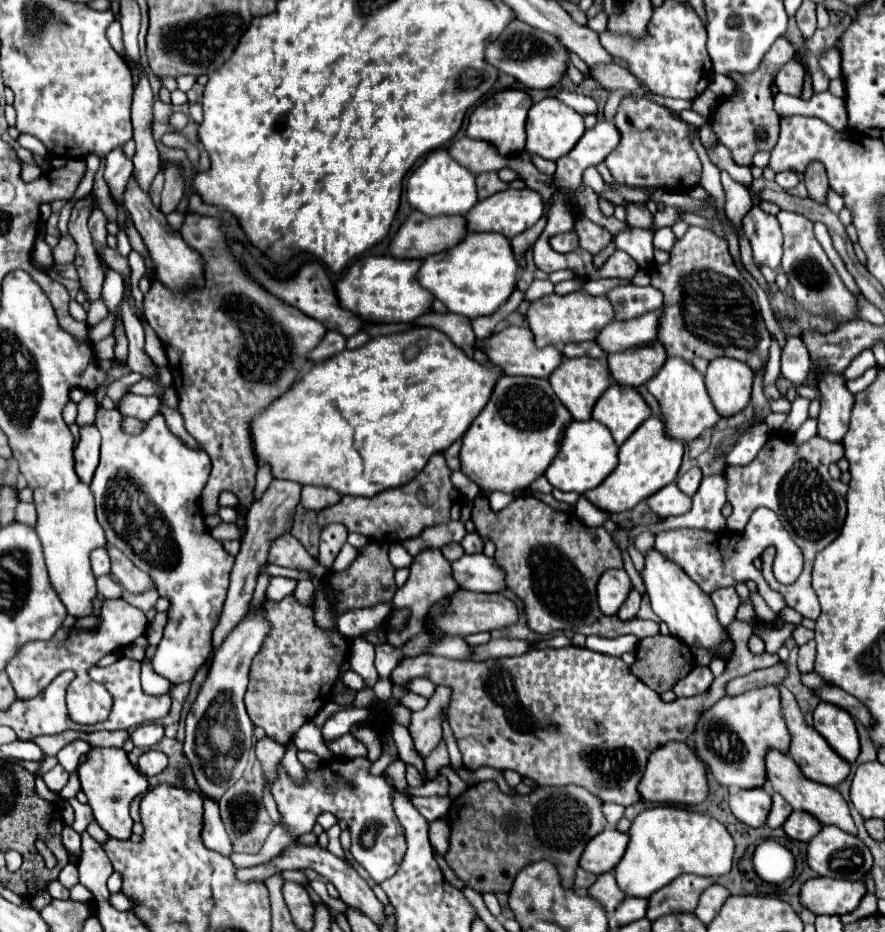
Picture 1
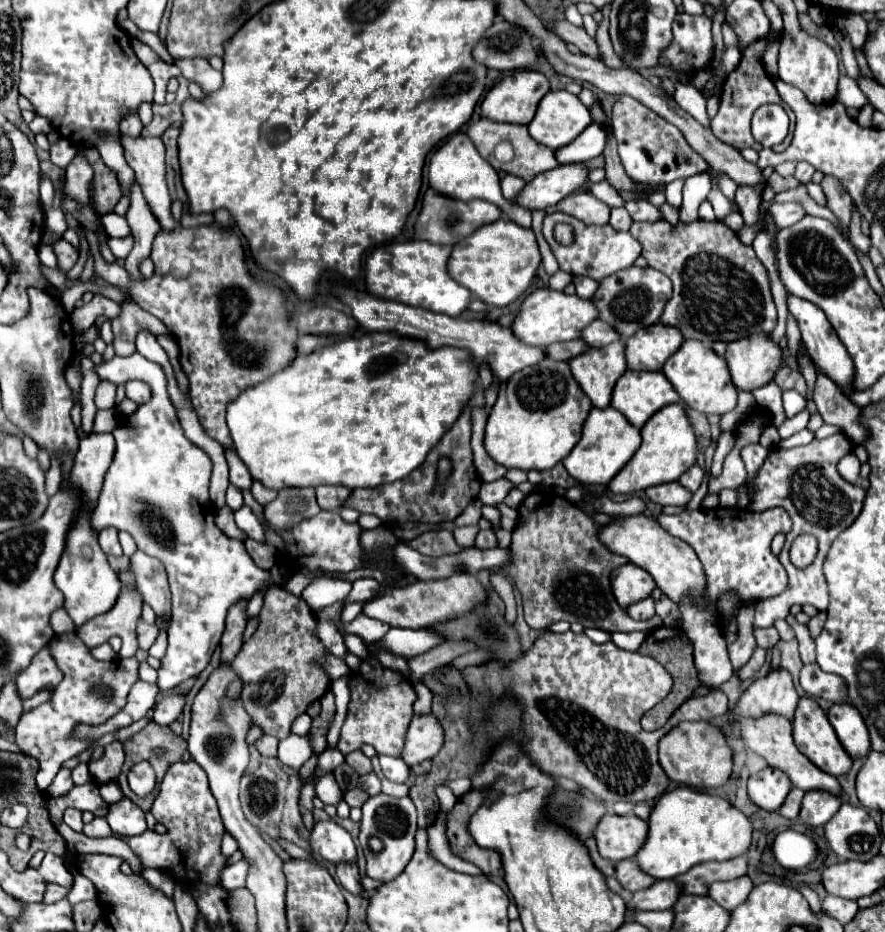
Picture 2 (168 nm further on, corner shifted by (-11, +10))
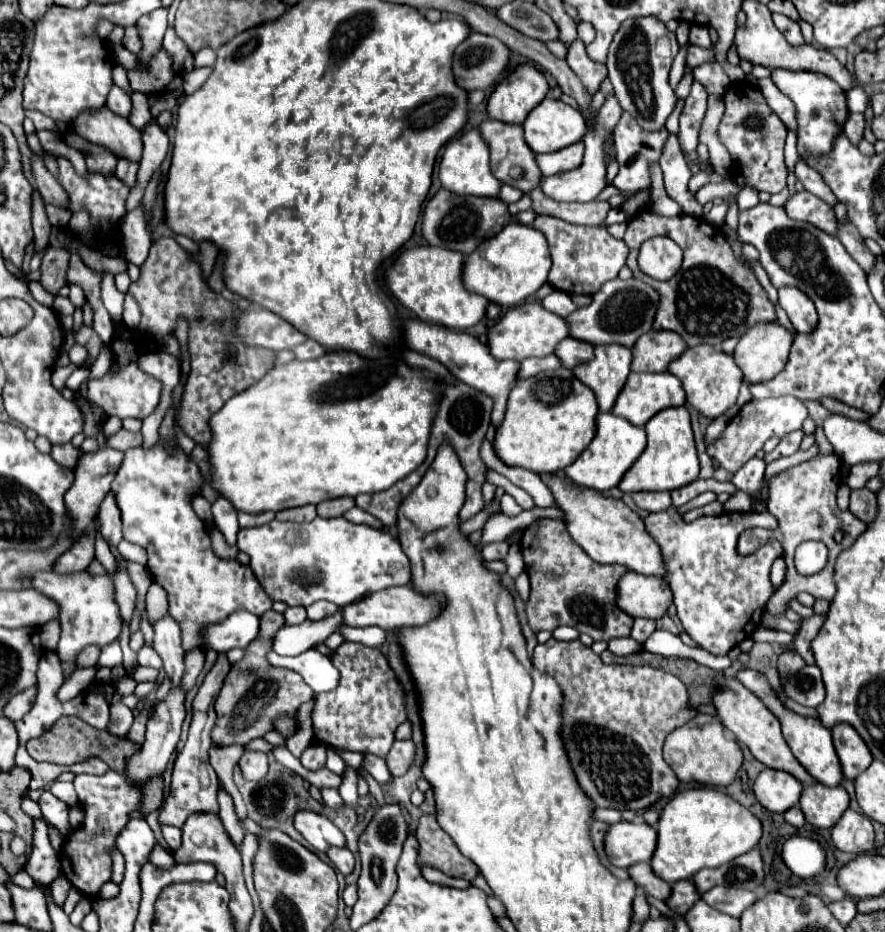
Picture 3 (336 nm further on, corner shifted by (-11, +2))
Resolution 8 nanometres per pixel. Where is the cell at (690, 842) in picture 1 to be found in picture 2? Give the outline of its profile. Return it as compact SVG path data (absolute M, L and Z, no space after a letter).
M679 786L663 794L649 816L645 844L635 854L639 868L655 880L671 880L689 868L709 860L731 860L743 856L751 846L751 822L727 800Z

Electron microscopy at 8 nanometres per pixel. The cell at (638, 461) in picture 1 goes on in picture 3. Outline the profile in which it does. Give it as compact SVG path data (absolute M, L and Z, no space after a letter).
M687 406L667 408L655 414L647 424L647 448L637 458L637 462L627 470L619 488L623 492L641 492L641 490L675 490L687 486L699 476L699 460L693 442L693 430L689 420Z

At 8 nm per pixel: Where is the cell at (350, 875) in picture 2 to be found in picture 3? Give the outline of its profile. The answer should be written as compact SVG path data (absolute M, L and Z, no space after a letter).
M331 848L325 852L327 858L341 870L343 876L351 874L353 872L353 866L355 866L355 860L353 860L353 854L347 850L347 848Z

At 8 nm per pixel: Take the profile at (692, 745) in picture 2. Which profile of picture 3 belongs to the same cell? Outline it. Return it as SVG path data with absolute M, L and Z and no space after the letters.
M697 714L685 726L673 730L663 746L663 758L675 770L679 782L697 782L703 786L729 786L743 764L741 746L727 734L725 726L709 714Z

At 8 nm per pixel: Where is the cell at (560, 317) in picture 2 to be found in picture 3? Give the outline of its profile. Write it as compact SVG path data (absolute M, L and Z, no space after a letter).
M525 302L515 308L509 308L505 316L489 330L487 334L487 346L491 350L491 356L497 360L525 360L531 356L549 356L553 354L555 346L569 336L567 324L561 316L547 312L539 302Z

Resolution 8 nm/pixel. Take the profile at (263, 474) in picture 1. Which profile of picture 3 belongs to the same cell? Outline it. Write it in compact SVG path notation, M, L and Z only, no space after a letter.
M239 512L239 528L253 528L263 526L275 518L275 512L263 512L263 514L245 514Z

